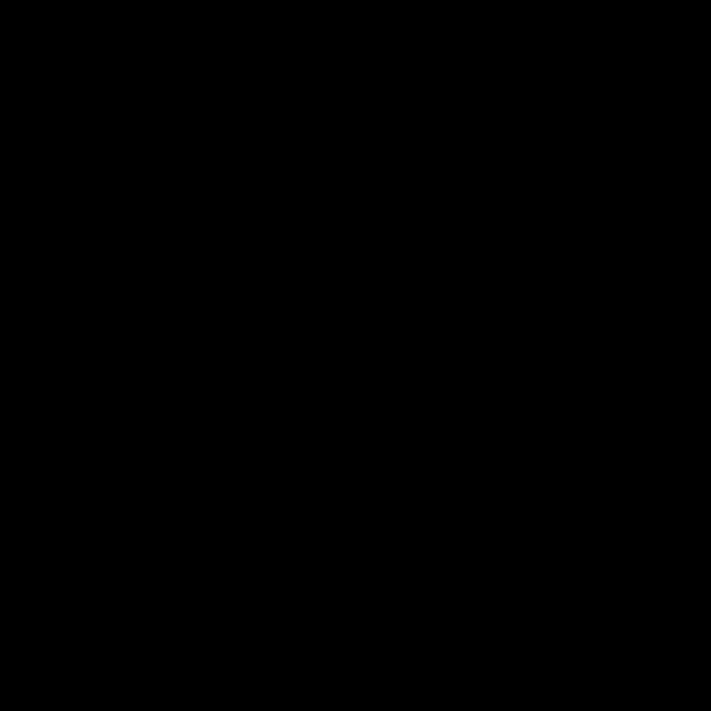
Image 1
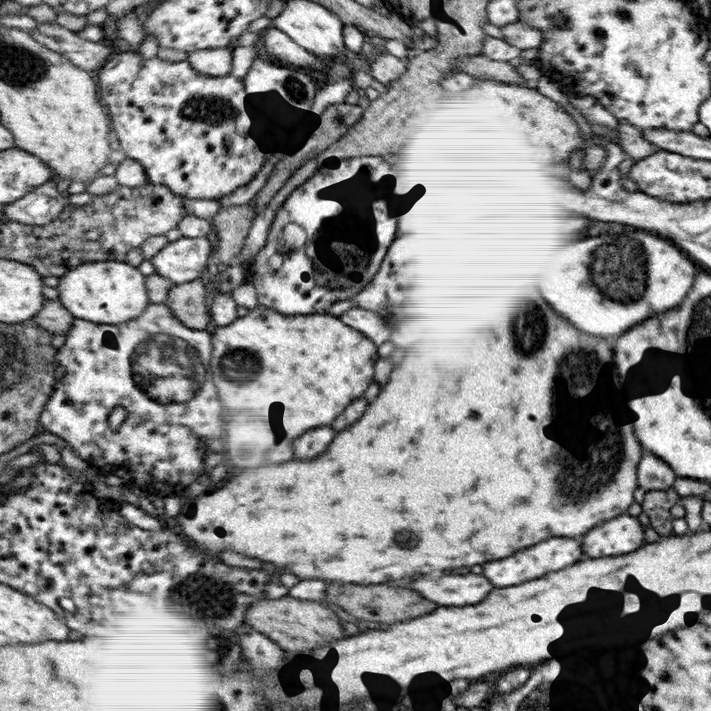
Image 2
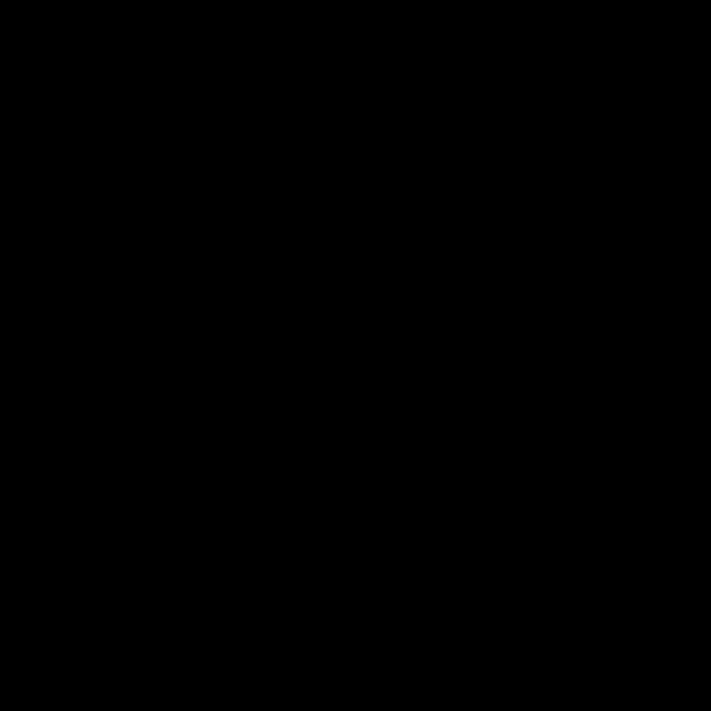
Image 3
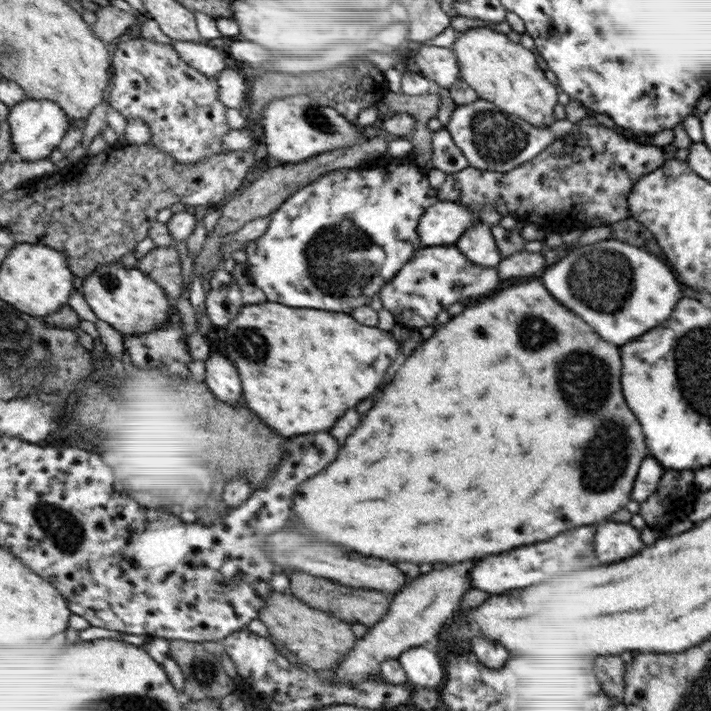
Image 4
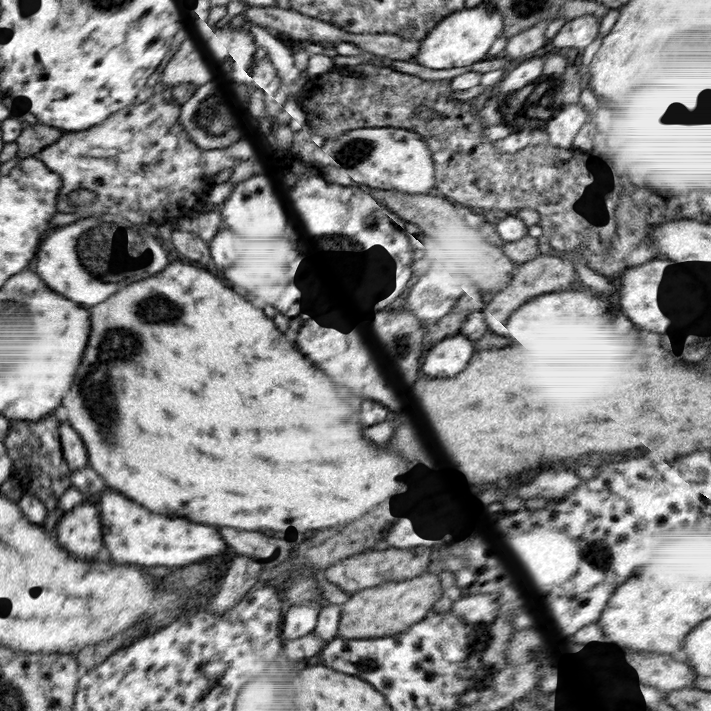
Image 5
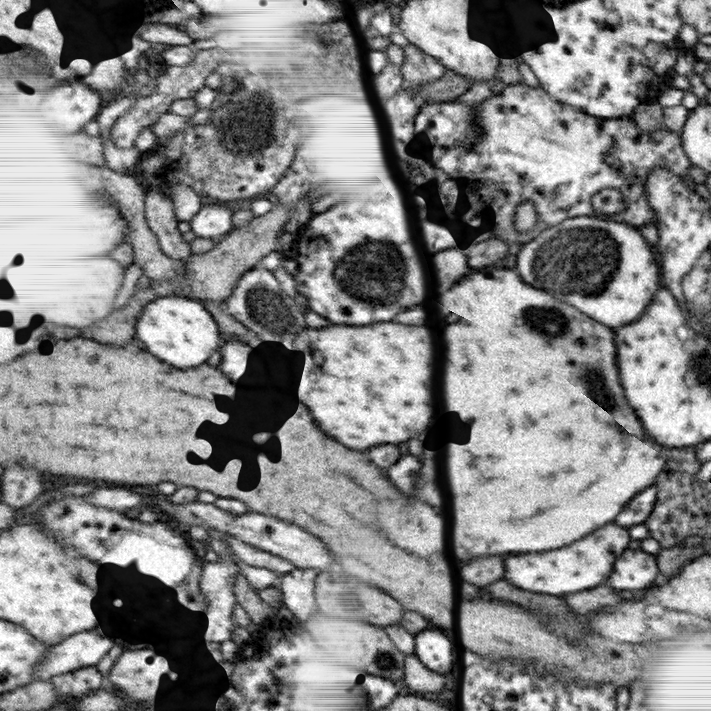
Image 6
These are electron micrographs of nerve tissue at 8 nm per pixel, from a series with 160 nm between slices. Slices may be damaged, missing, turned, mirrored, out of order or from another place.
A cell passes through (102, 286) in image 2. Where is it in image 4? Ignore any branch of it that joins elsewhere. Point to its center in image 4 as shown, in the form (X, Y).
(130, 301)

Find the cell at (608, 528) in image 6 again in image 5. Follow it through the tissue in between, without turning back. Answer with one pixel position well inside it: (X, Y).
(138, 538)

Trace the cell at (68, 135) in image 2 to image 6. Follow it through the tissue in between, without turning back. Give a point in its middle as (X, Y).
(50, 39)

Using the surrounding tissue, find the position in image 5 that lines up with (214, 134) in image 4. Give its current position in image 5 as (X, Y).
(485, 154)

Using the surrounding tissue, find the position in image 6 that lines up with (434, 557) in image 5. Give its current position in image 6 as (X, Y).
(305, 587)

